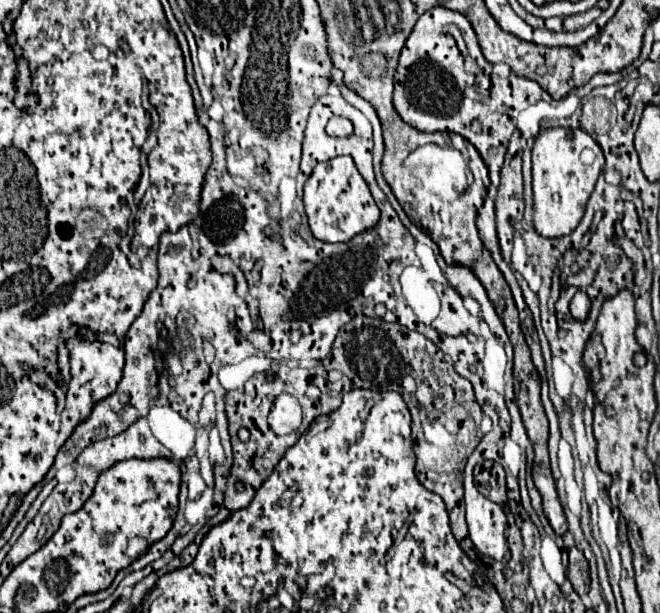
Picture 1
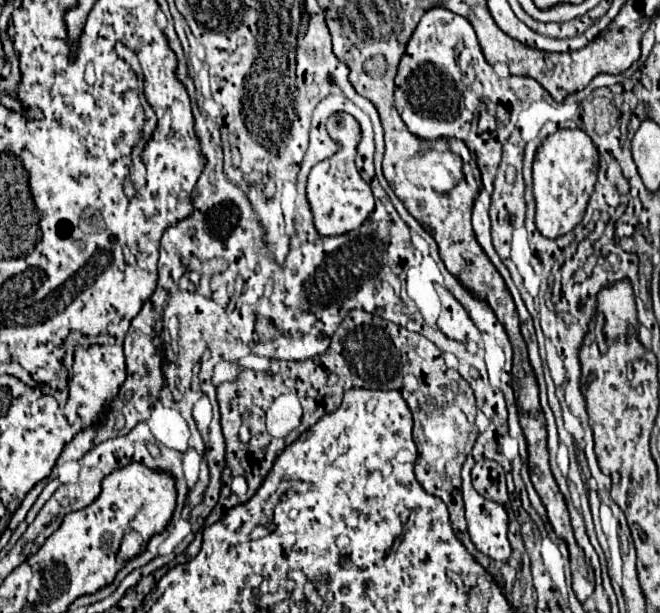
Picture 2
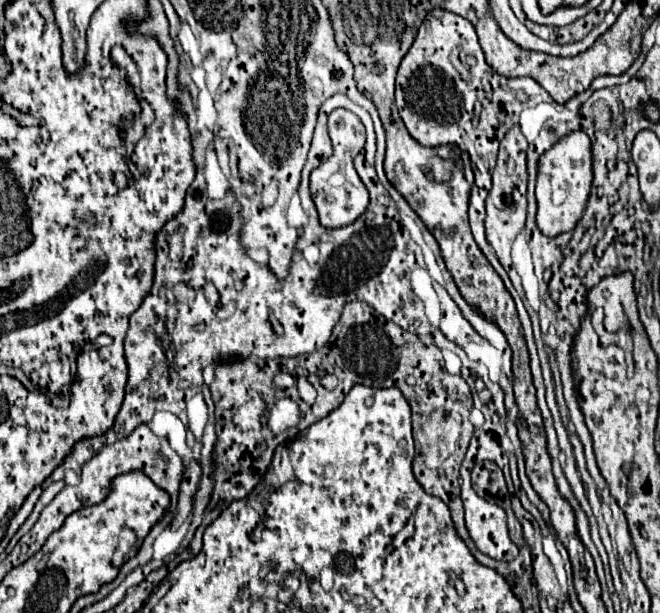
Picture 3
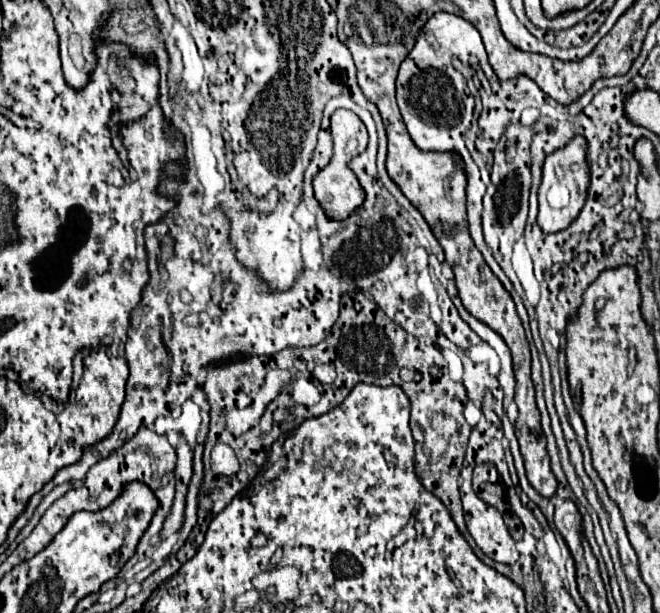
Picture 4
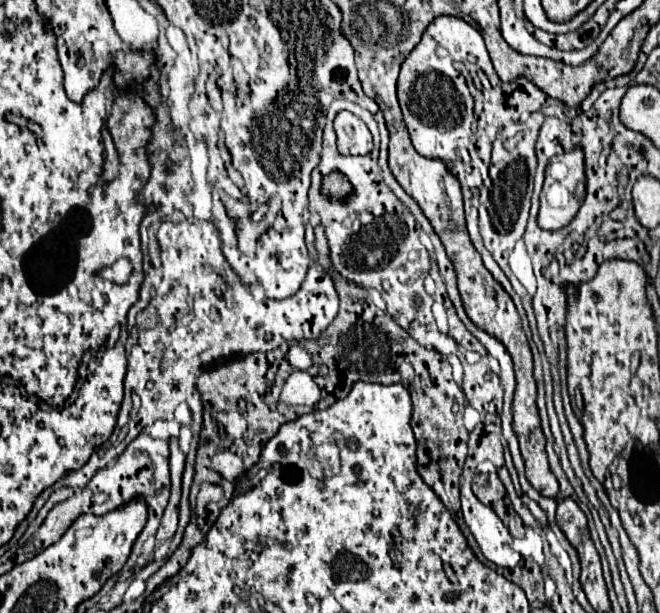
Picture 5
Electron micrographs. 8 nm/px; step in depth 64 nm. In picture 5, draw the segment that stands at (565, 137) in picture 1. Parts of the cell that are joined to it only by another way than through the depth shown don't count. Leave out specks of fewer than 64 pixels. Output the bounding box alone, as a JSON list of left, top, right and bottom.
[538,148,586,230]

